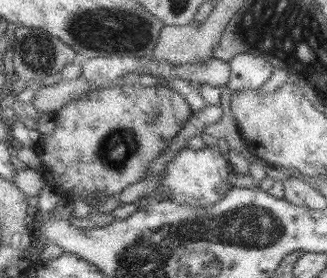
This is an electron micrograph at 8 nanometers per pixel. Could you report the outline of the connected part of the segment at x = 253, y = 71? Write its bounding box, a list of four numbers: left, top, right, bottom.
[227,53,272,94]

